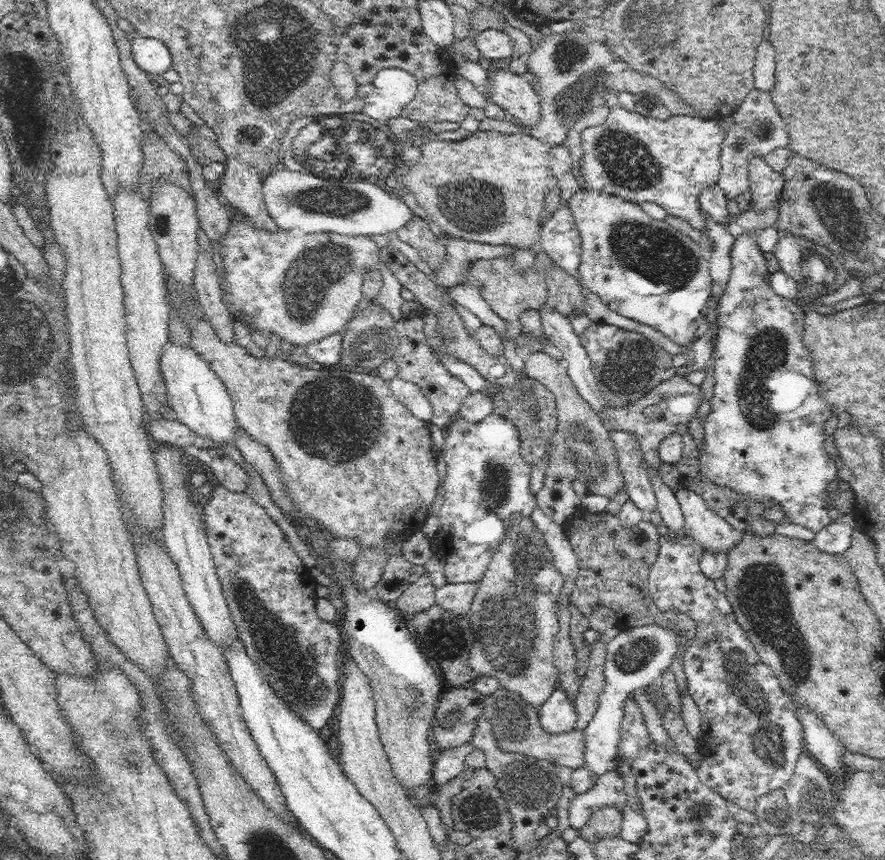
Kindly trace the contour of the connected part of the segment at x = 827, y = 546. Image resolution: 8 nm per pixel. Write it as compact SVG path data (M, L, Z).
M842 515L837 522L832 522L816 533L812 541L822 553L842 555L851 546L853 529L856 526L852 515Z

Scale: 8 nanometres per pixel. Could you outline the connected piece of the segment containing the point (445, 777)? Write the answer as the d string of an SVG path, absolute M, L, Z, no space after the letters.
M466 742L462 746L453 748L447 752L436 750L434 755L434 766L432 770L433 784L437 789L450 782L452 778L461 776L465 770L466 757L475 746Z

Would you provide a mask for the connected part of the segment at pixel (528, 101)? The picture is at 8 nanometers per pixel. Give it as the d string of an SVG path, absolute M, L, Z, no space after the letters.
M496 70L488 76L491 84L491 100L496 106L508 110L512 121L531 130L540 122L540 99L527 78L509 70Z

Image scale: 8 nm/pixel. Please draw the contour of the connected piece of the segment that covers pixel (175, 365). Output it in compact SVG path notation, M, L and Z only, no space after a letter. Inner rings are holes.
M168 339L161 350L160 368L167 388L167 400L174 416L194 433L210 437L213 441L235 444L238 424L233 411L233 402L225 384L211 369L208 361L194 348Z

